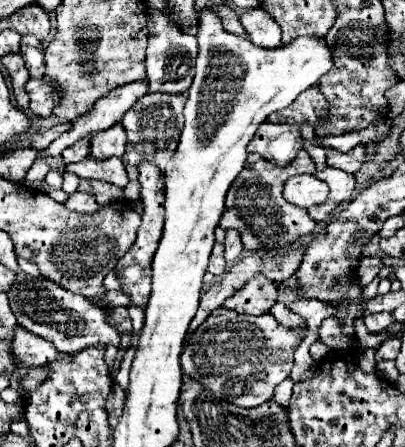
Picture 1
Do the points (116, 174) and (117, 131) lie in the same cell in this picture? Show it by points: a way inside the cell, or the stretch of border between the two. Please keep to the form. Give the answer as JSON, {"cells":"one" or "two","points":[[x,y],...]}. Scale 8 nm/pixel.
{"cells":"two","points":[[91,156],[93,157],[93,160],[98,161],[108,160],[112,157],[121,158]]}

